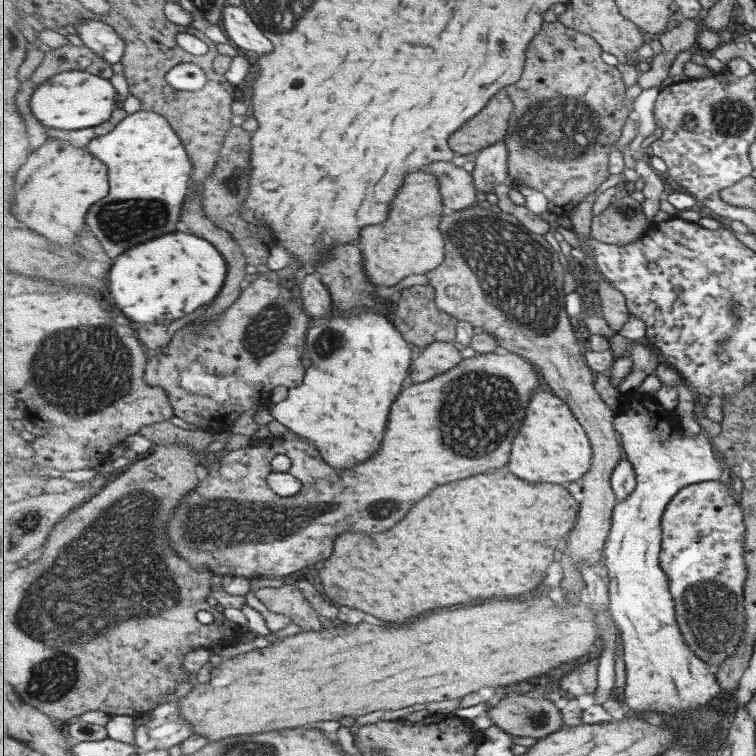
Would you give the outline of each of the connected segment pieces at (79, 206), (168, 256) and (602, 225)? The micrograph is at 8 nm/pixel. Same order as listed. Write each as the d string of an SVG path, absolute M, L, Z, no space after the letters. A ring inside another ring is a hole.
M45 138L43 146L41 139L36 144L39 150L29 156L29 162L17 174L17 190L25 194L25 198L17 198L17 218L55 242L71 244L83 230L89 208L109 194L109 170L89 150L68 141Z
M173 232L135 246L117 258L108 292L115 294L115 302L131 321L141 325L167 323L215 301L227 278L228 262L217 247L205 238Z
M619 195L600 216L593 218L591 235L600 242L626 246L642 240L652 226L637 201Z

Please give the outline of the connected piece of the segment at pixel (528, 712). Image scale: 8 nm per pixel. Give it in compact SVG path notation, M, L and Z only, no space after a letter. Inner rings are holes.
M529 693L517 696L507 696L499 700L495 706L487 711L488 718L494 726L500 727L509 735L540 739L547 735L557 733L564 727L561 709L547 698L535 698Z

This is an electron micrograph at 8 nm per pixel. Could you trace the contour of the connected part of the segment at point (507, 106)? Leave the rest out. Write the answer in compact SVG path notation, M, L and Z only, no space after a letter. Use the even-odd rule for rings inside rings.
M501 89L477 116L461 126L449 139L459 155L477 155L483 149L503 141L515 105L506 89Z

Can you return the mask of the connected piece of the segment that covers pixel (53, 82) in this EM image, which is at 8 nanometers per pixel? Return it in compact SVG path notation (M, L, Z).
M76 70L57 73L45 83L41 83L39 88L35 89L28 107L33 110L35 118L45 124L45 128L49 126L55 130L83 130L107 122L116 108L116 101L117 90L109 79L89 71Z

